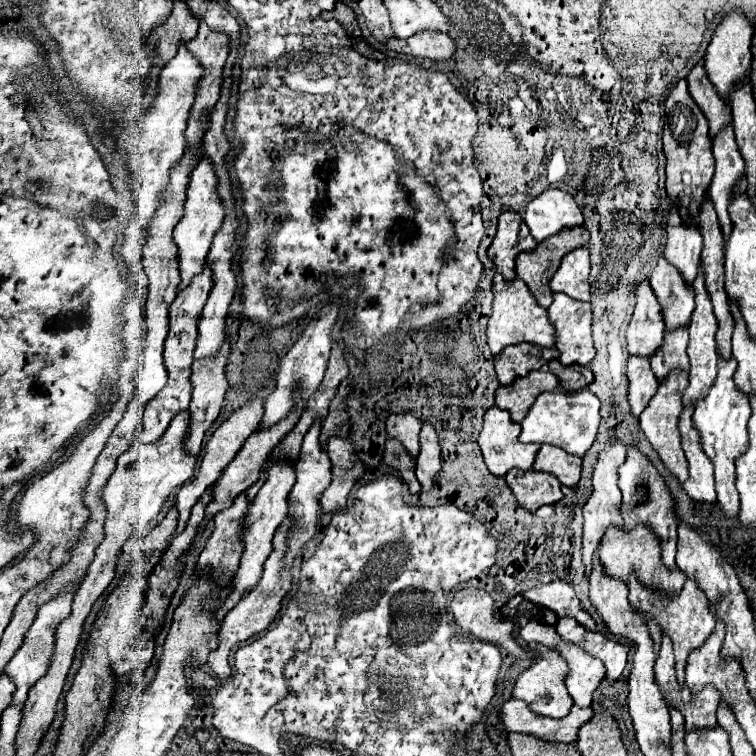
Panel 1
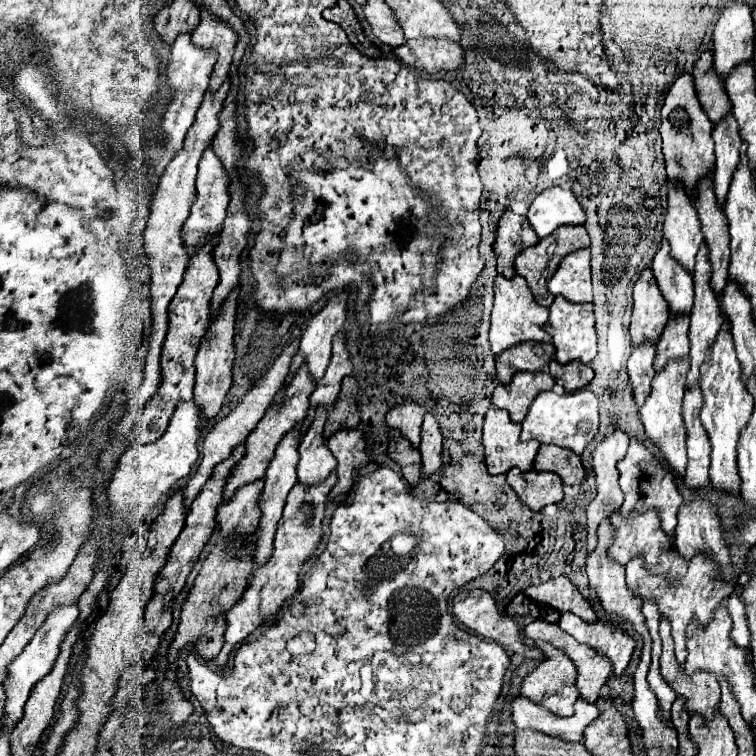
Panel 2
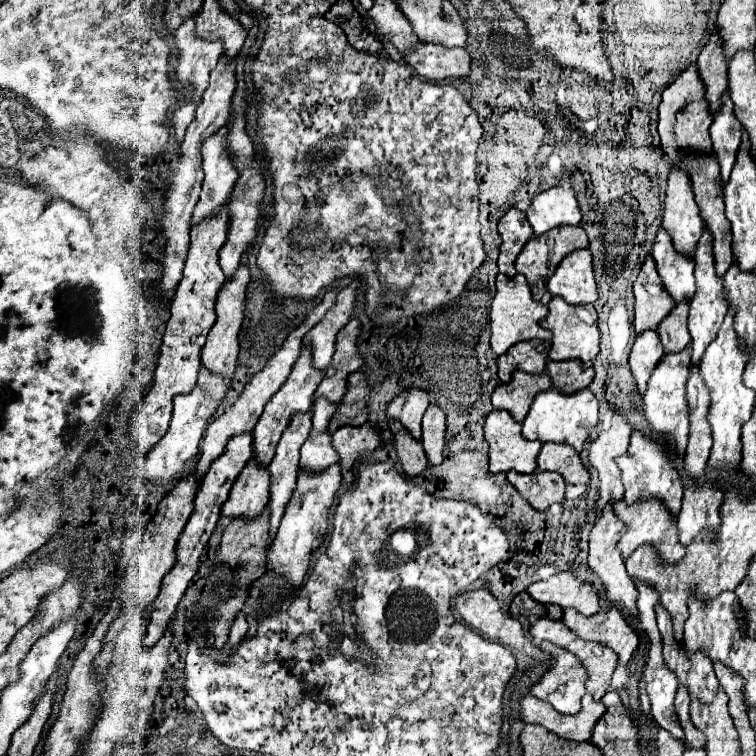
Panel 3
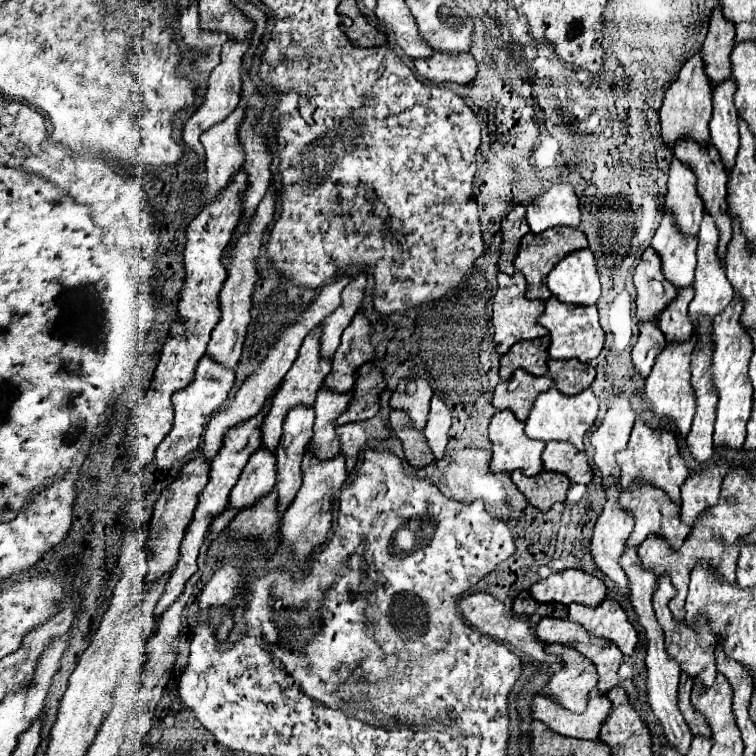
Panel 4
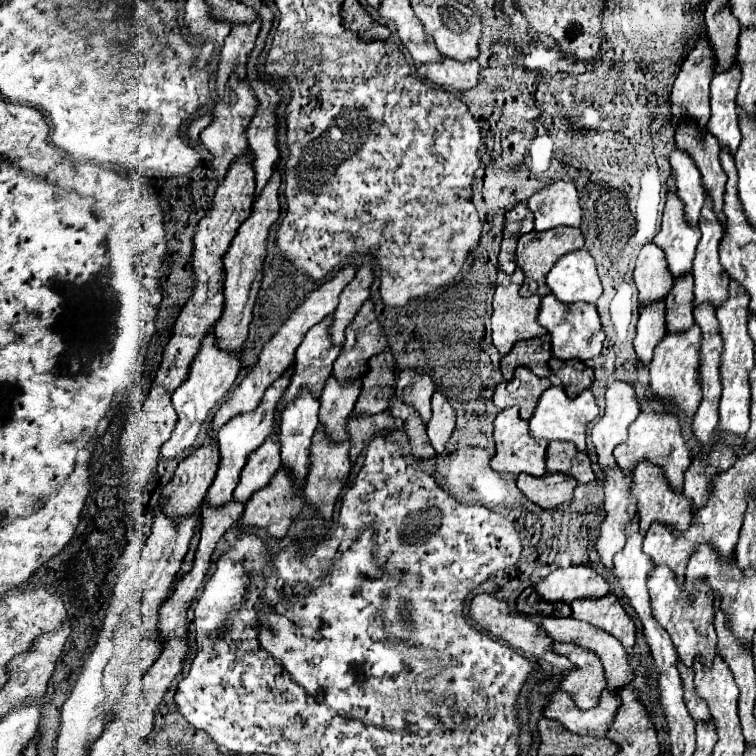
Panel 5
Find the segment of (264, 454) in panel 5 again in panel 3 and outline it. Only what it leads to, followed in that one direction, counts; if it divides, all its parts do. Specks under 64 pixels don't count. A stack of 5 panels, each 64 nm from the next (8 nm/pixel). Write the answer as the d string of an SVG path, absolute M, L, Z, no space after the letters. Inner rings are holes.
M252 460L250 464L246 464L238 480L234 482L220 516L224 516L226 520L234 520L236 516L256 520L256 516L260 516L268 504L268 486L270 486L268 470L256 466L256 462Z

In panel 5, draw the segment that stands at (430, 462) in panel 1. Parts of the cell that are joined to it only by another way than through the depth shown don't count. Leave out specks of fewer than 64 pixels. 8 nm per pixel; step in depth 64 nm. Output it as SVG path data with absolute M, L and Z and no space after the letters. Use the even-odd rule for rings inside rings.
M436 392L432 396L432 418L426 424L426 432L428 432L430 444L434 446L436 454L442 454L442 450L454 430L454 422L456 422L454 408L440 392Z

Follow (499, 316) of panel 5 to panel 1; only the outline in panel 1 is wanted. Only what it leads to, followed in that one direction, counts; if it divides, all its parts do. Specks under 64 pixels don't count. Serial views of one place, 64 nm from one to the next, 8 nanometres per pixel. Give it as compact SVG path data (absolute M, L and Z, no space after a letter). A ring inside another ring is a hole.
M496 274L492 292L494 292L494 310L488 320L486 334L488 334L488 346L494 354L502 352L506 346L522 344L522 342L536 344L542 348L552 348L556 344L556 334L554 334L554 326L548 320L548 312L542 306L538 306L532 292L520 278L508 282L500 274Z

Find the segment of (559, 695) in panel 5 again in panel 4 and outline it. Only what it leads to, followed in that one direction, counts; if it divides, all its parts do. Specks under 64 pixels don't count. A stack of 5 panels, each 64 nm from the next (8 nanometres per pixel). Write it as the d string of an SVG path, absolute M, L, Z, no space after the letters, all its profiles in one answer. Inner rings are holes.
M592 692L592 696L588 696L588 708L582 714L564 710L548 696L534 696L530 716L532 720L540 720L548 724L548 728L554 728L554 732L562 736L580 738L580 740L596 740L600 726L610 714L610 708L612 708L610 700L598 692Z

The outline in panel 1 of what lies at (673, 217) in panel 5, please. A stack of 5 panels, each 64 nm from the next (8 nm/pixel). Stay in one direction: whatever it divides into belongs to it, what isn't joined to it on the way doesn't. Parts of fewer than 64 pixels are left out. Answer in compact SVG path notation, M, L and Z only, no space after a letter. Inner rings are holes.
M660 258L656 270L650 276L650 286L662 306L666 332L686 328L694 310L694 292L684 284L680 272Z

